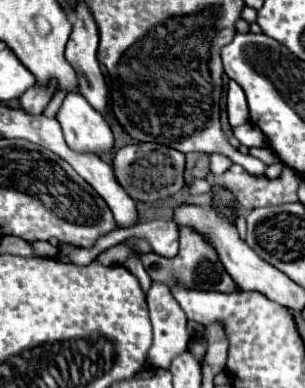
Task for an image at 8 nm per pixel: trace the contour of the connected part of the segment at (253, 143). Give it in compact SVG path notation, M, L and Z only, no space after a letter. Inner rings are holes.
M245 123L239 127L233 127L233 135L241 141L241 145L245 147L265 147L265 137L261 135L261 131L257 131L257 127L253 127L253 123Z

